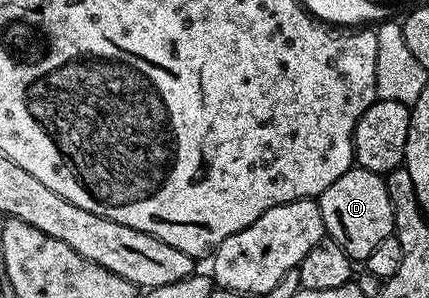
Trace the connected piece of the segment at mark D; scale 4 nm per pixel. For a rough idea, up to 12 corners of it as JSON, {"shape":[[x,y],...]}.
{"shape":[[356,165],[319,196],[328,238],[364,261],[393,234],[382,176]]}

